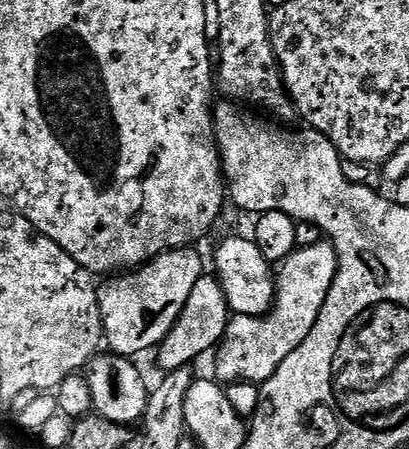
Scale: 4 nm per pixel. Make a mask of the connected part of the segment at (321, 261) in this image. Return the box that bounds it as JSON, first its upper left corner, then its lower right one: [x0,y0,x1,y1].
[214,241,340,384]

